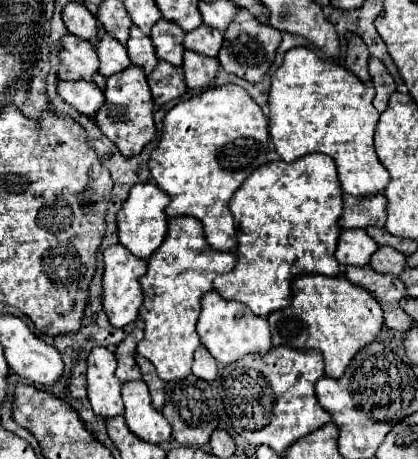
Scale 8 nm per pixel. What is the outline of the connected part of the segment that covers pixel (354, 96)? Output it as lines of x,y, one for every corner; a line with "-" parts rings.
307,47
289,49
285,53
281,67
271,77
271,91
269,91
269,107
271,107
269,135
275,143
275,151
287,163
297,161
299,157
309,155
309,153
325,153
337,165
343,193
353,195
353,197
383,193
385,187
389,185
389,173
381,165
381,161
377,159
377,153
373,149
373,133
375,133
377,119
379,119
379,113
371,103
373,97
375,97
373,87
367,87
365,83
361,83
345,67
319,59

